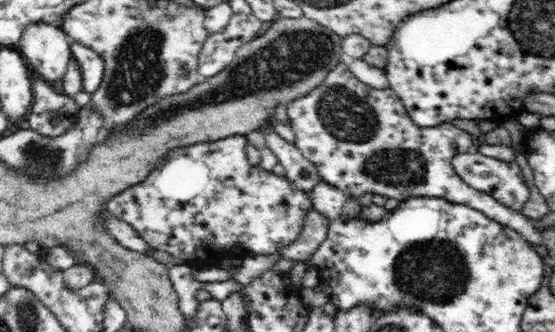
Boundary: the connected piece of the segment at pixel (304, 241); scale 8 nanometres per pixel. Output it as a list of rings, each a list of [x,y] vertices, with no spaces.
[[[315,209],[305,215],[303,230],[295,241],[280,249],[282,257],[299,262],[307,260],[323,243],[328,232],[329,223]]]

